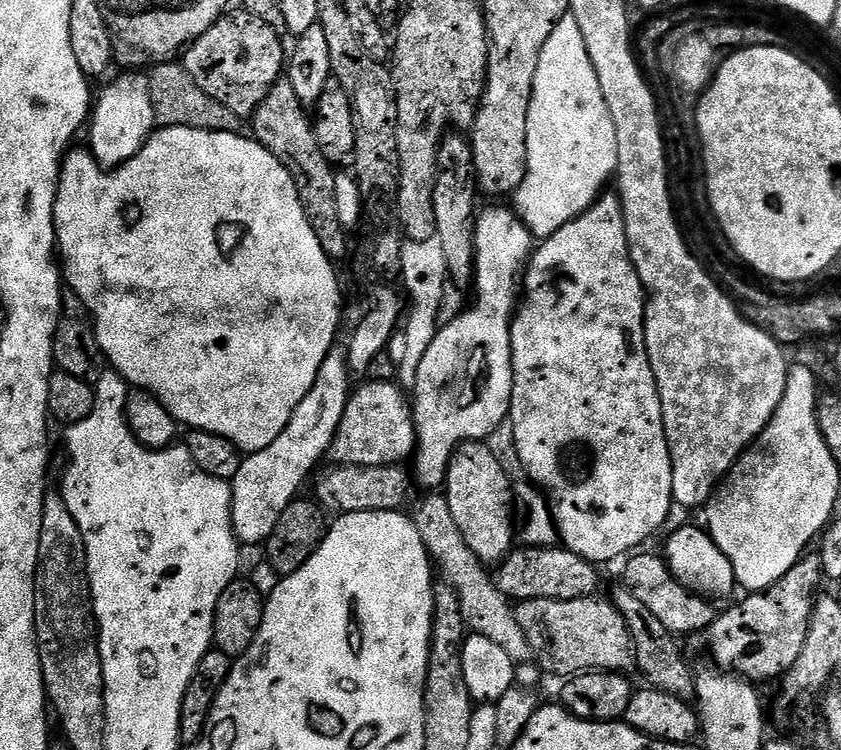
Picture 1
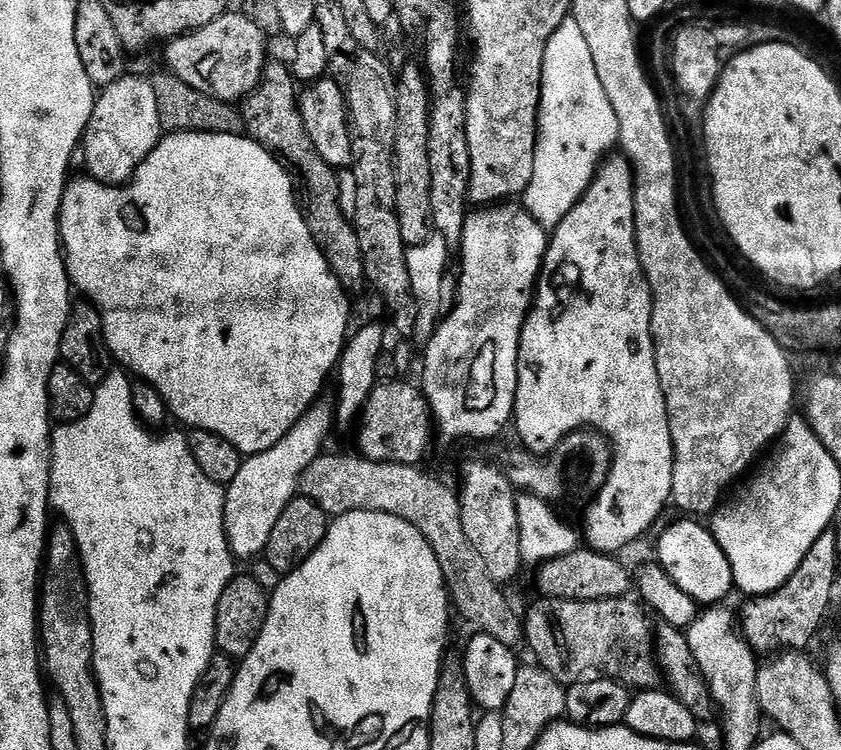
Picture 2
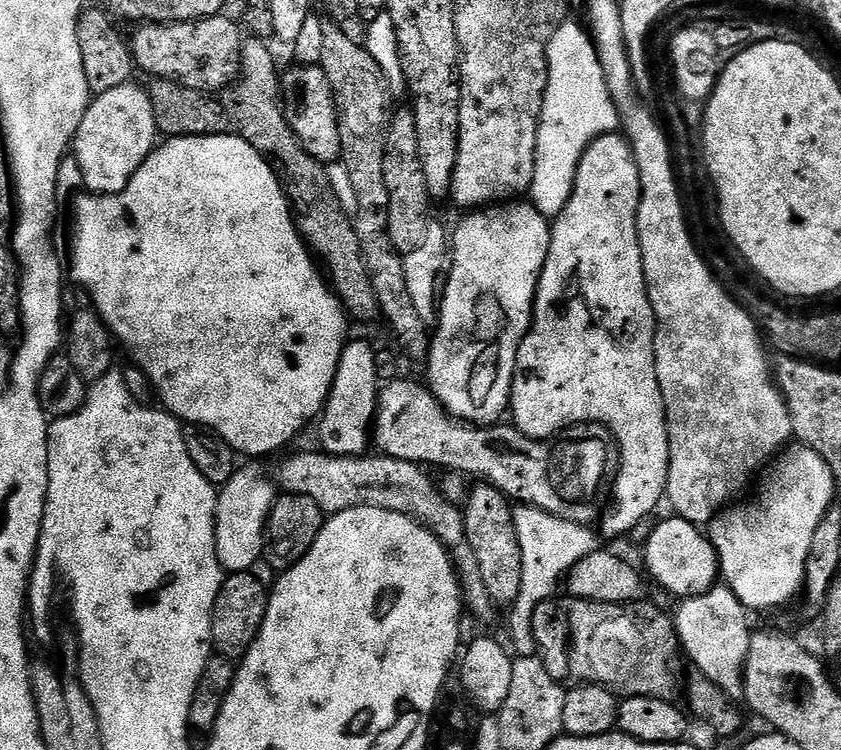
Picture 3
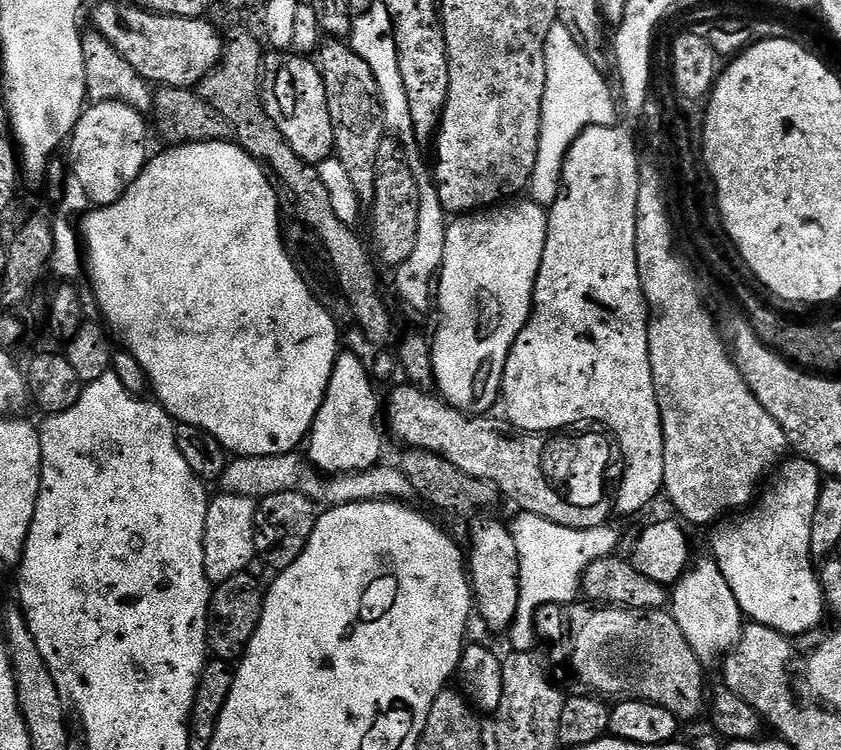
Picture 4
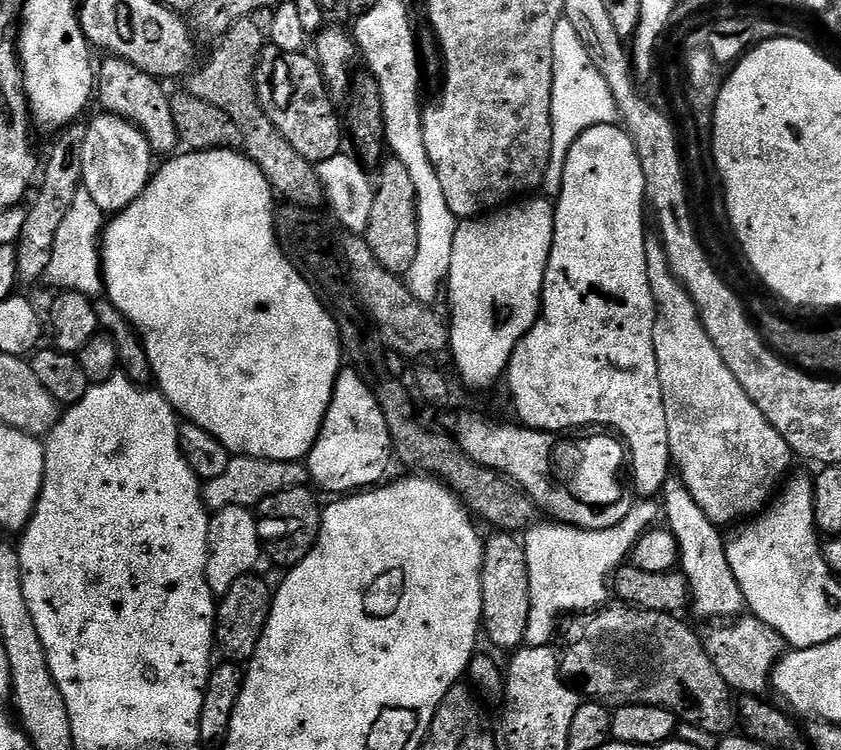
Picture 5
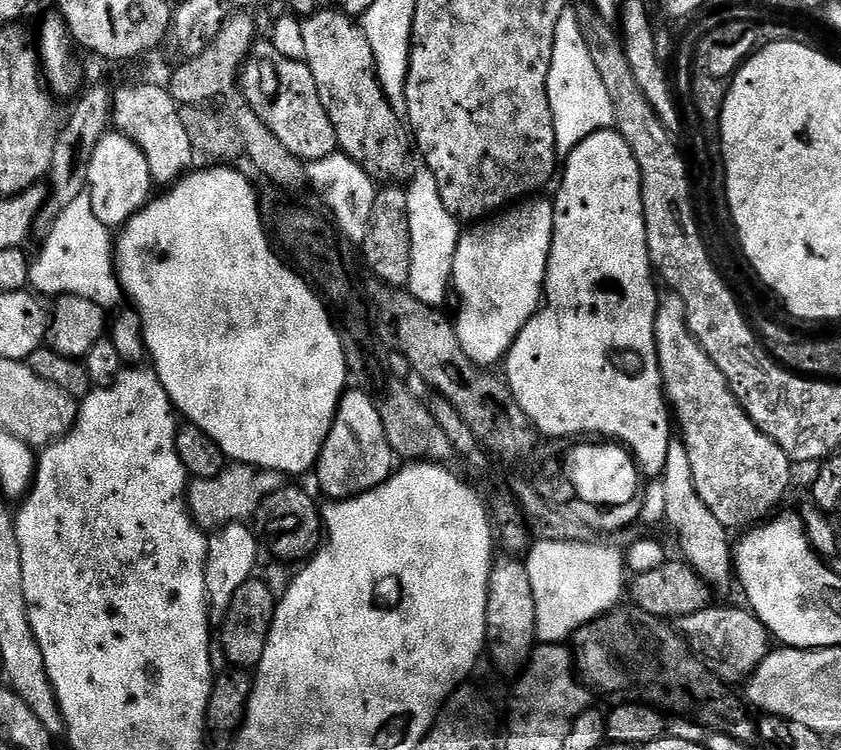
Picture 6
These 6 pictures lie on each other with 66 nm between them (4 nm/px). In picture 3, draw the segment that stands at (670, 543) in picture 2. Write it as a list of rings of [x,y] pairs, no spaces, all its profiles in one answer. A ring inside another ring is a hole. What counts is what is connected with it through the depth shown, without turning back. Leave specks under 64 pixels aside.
[[[677,515],[662,521],[648,536],[644,546],[644,564],[647,575],[657,580],[676,598],[687,598],[708,592],[720,576],[720,558],[707,535],[689,520]]]

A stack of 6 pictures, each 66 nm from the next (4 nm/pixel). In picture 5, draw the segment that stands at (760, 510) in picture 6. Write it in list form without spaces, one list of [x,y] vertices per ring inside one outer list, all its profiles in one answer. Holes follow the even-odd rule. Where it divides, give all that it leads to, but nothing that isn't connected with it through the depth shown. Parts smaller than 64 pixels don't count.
[[[656,238],[645,239],[645,244],[646,270],[650,276],[650,290],[656,299],[654,354],[658,362],[658,382],[662,386],[662,406],[666,406],[666,434],[670,442],[670,454],[672,455],[672,463],[675,471],[678,473],[680,481],[686,486],[686,490],[690,490],[694,502],[698,502],[698,506],[702,506],[702,510],[706,514],[706,518],[710,518],[710,522],[714,522],[718,526],[725,526],[724,524],[732,524],[735,520],[741,519],[740,521],[743,521],[745,518],[755,517],[773,499],[774,493],[777,491],[776,483],[780,479],[783,481],[789,475],[788,467],[791,466],[792,460],[794,461],[792,448],[786,442],[786,438],[782,438],[782,434],[778,434],[778,430],[762,414],[762,410],[758,410],[758,406],[748,397],[746,390],[738,382],[738,378],[734,378],[734,374],[730,374],[730,366],[726,366],[726,362],[722,362],[722,354],[718,354],[718,350],[714,346],[710,334],[706,334],[706,330],[700,321],[698,310],[690,298],[690,294],[670,270],[663,244]]]

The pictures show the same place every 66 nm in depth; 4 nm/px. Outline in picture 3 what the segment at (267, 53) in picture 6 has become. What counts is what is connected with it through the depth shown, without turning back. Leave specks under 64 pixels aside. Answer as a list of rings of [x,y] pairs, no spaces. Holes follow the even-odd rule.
[[[292,66],[282,76],[282,103],[284,116],[302,146],[318,163],[332,166],[342,157],[340,115],[336,113],[336,99],[330,90],[330,78],[319,66]]]

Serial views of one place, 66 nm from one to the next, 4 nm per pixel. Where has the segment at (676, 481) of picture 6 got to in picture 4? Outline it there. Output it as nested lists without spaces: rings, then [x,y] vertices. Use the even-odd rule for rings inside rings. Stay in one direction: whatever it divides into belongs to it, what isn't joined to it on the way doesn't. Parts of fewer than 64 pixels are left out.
[[[712,558],[696,560],[688,572],[676,581],[670,594],[670,611],[678,626],[682,626],[682,632],[698,658],[705,662],[711,662],[715,656],[727,656],[740,641],[746,623],[744,611],[740,609],[730,582],[724,577],[719,563]]]

